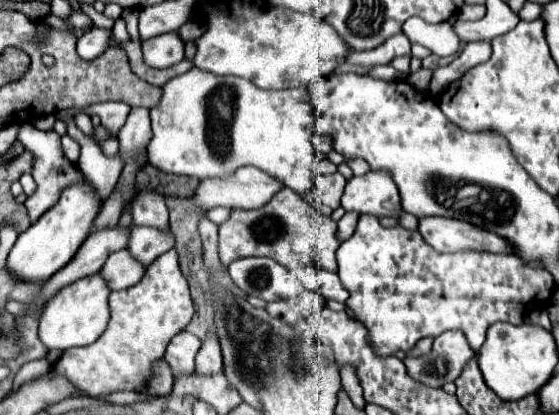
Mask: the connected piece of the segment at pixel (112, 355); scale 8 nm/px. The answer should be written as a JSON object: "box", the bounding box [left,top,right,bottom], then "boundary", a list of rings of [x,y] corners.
{"box":[54,249,194,397],"boundary":[[[170,249],[168,253],[160,255],[158,259],[154,259],[142,281],[136,283],[130,289],[122,289],[122,291],[112,291],[110,293],[110,323],[106,327],[106,331],[92,343],[86,347],[74,347],[64,351],[62,359],[54,365],[54,371],[60,371],[60,375],[72,379],[72,383],[76,383],[76,387],[80,387],[80,391],[84,391],[86,395],[98,397],[98,395],[106,395],[112,391],[138,391],[152,369],[152,363],[160,357],[164,357],[166,345],[170,343],[170,339],[180,333],[192,319],[194,315],[194,305],[190,299],[190,291],[188,291],[188,281],[180,271],[178,265],[178,253],[176,249]]]}

